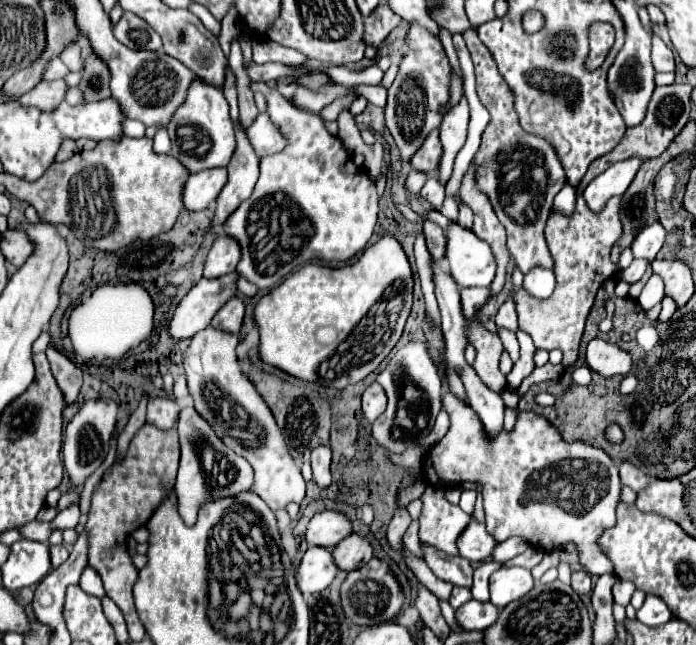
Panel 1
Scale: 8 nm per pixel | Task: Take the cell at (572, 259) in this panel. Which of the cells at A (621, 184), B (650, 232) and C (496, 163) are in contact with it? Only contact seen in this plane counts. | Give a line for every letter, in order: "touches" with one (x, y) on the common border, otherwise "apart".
A: touches (602, 209)
B: touches (632, 252)
C: touches (546, 241)

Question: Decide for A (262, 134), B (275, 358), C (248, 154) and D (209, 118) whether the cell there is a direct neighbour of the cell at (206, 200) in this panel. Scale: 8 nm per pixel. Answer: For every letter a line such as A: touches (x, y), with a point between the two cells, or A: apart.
A: apart
B: apart
C: touches (222, 187)
D: touches (208, 168)

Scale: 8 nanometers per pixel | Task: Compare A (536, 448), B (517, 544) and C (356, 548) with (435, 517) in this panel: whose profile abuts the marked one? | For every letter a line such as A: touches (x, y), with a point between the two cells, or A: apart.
A: touches (436, 485)
B: apart
C: apart

